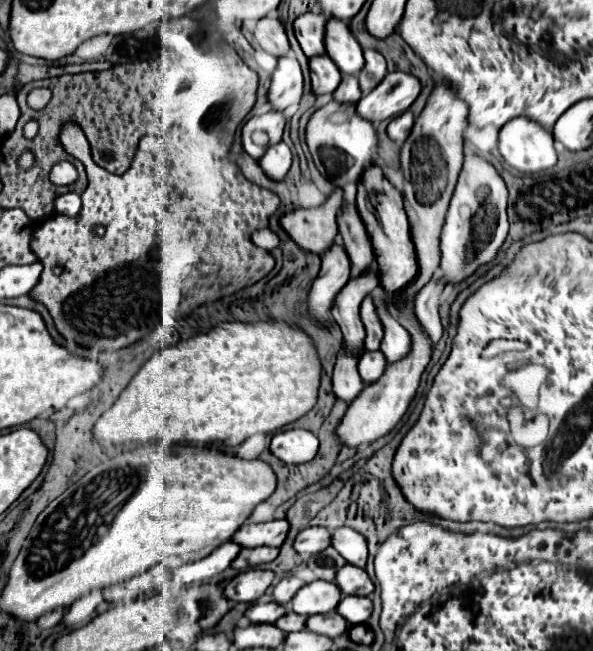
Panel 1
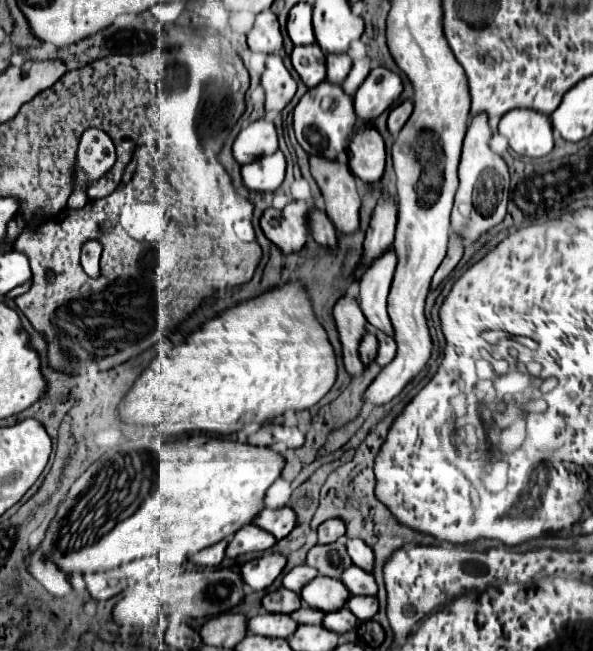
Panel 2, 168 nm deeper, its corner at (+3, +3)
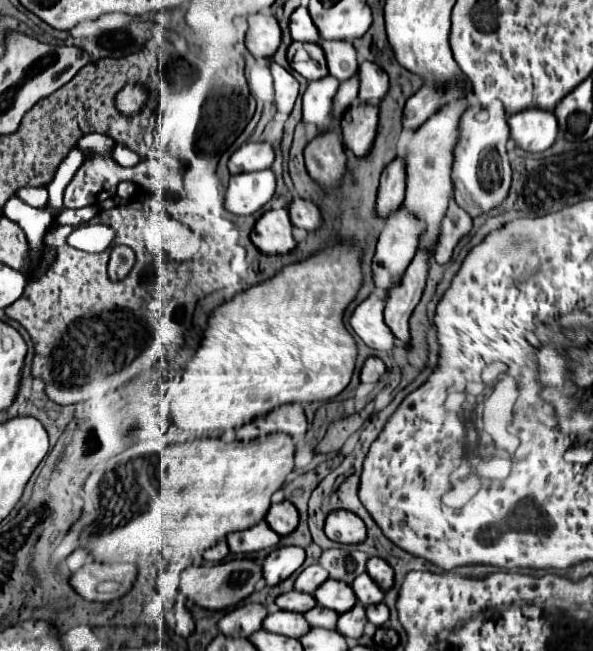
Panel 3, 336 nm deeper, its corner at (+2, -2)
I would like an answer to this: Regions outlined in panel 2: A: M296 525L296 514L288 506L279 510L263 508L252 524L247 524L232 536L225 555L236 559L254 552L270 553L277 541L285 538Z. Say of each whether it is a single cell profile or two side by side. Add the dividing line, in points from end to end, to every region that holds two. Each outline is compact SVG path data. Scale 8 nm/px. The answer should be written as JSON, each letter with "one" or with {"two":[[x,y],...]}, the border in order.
{"A":{"two":[[252,523],[270,533],[277,540]]}}

